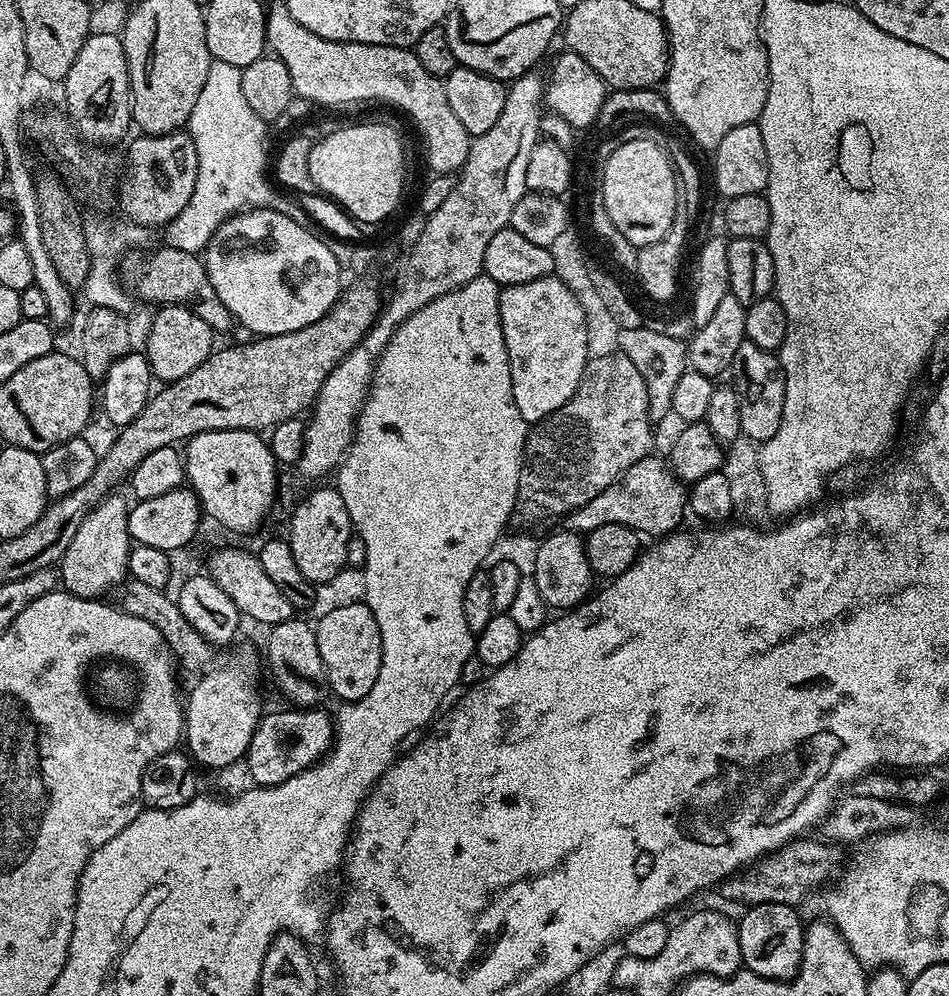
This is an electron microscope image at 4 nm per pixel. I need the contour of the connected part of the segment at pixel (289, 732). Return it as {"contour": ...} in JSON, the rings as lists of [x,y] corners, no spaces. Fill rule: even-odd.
{"contour":[[[323,707],[287,709],[289,712],[272,712],[261,715],[260,725],[250,738],[246,765],[252,775],[251,783],[256,786],[281,784],[294,774],[302,774],[312,764],[316,764],[331,748],[334,739],[334,720],[323,711]]]}

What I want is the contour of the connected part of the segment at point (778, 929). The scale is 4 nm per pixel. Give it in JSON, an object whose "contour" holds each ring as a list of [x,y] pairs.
{"contour":[[[766,903],[751,905],[742,920],[738,922],[736,933],[740,943],[740,959],[749,972],[771,980],[790,980],[800,969],[804,953],[805,927],[793,905]]]}

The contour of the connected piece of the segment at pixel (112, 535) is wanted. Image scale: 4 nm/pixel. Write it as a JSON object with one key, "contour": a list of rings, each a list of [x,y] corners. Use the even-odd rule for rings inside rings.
{"contour":[[[113,494],[98,502],[98,506],[86,514],[86,519],[82,521],[82,526],[78,526],[58,565],[63,591],[94,600],[104,598],[108,591],[109,595],[129,579],[128,559],[133,545],[127,528],[129,509],[129,502],[124,501],[120,494]]]}

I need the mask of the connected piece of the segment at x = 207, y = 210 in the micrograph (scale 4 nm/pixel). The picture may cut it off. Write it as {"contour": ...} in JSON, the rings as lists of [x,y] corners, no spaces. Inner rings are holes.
{"contour":[[[213,60],[210,74],[206,74],[206,86],[202,86],[202,94],[198,94],[198,103],[186,125],[194,150],[198,150],[198,182],[182,214],[162,229],[163,243],[167,247],[203,253],[212,241],[212,235],[230,217],[249,212],[251,208],[272,207],[276,212],[293,215],[291,202],[272,193],[268,132],[264,128],[267,128],[265,120],[250,110],[242,94],[240,69]]]}

